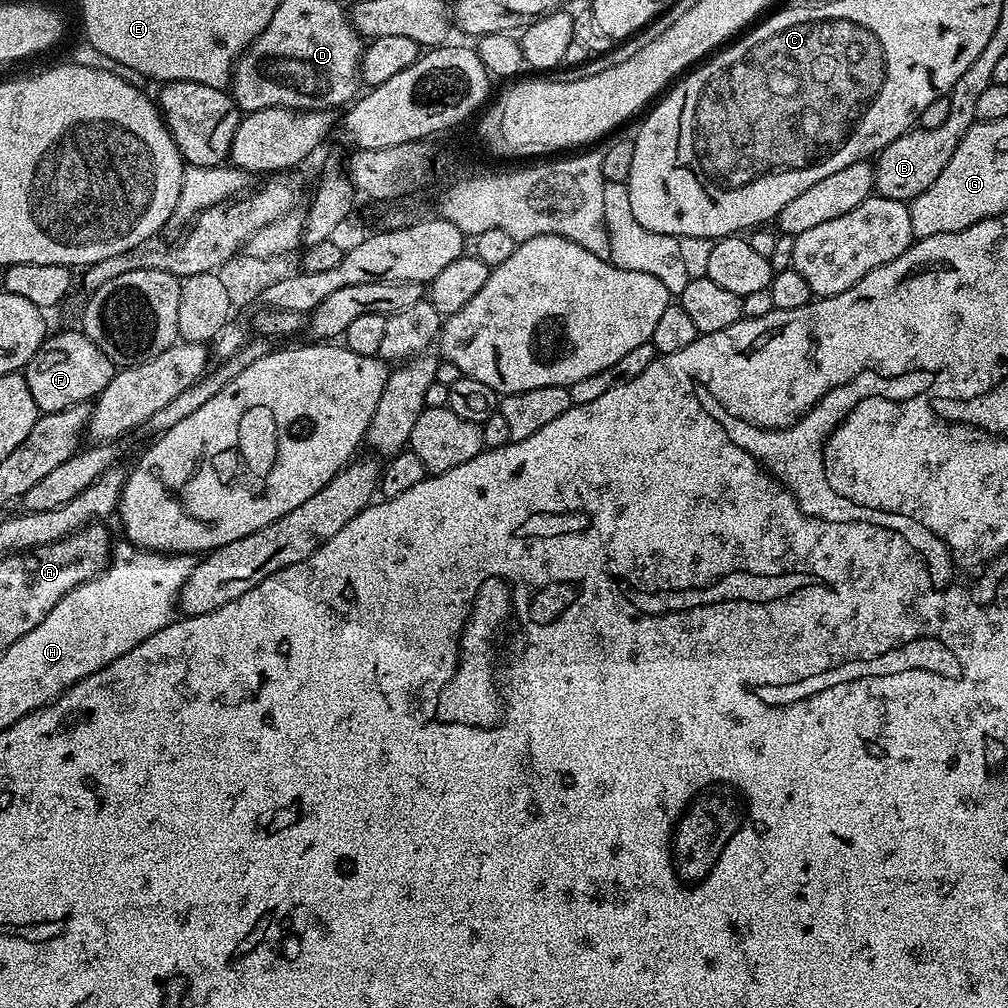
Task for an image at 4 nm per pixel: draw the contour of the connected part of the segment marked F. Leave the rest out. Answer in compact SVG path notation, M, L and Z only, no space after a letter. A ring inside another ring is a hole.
M83 330L76 332L56 332L42 342L42 346L30 358L30 362L22 370L26 386L30 386L30 394L41 413L66 410L75 404L88 404L95 401L106 386L117 374L116 365L90 342Z

